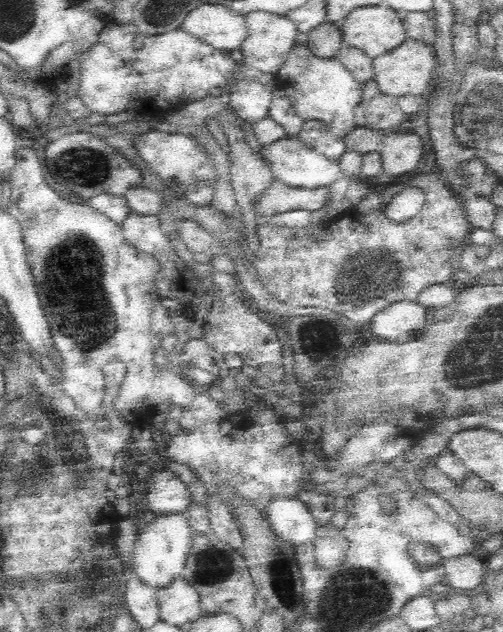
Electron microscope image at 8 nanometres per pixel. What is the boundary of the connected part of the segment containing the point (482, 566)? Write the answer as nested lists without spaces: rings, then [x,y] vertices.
[[[464,554],[442,561],[444,580],[452,589],[475,589],[481,587],[487,570],[486,562],[472,554]]]

